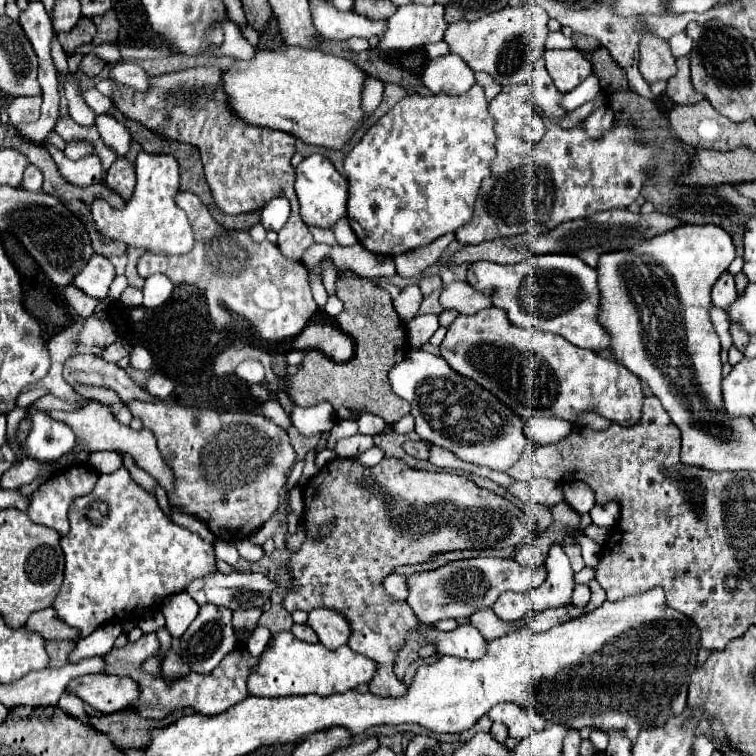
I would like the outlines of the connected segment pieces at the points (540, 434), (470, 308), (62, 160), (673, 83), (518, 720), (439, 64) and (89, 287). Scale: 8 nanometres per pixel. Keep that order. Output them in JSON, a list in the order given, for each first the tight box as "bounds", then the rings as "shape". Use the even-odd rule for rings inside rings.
[{"bounds":[526,416,574,444],"shape":[[[534,416],[526,422],[526,436],[534,440],[534,444],[556,444],[564,440],[572,432],[574,424],[566,418],[558,416]]]},{"bounds":[440,282,492,314],"shape":[[[454,282],[442,290],[440,304],[444,310],[458,310],[460,314],[476,314],[492,306],[492,300],[484,294],[474,292],[466,282]]]},{"bounds":[48,148,104,186],"shape":[[[48,148],[54,162],[58,164],[62,176],[76,186],[92,186],[94,182],[102,182],[104,180],[104,170],[102,170],[102,162],[98,160],[96,154],[92,156],[84,156],[80,160],[68,160],[60,150],[56,148]]]},{"bounds":[666,56,704,104],"shape":[[[682,56],[676,60],[678,72],[676,76],[672,76],[668,80],[668,88],[666,94],[676,102],[676,104],[696,104],[700,102],[704,96],[700,92],[694,90],[692,80],[690,80],[690,58]]]},{"bounds":[486,702,546,738],"shape":[[[500,702],[500,704],[492,706],[486,716],[492,722],[506,724],[512,738],[526,738],[534,732],[540,732],[546,726],[546,720],[542,720],[542,716],[538,716],[514,702]]]},{"bounds":[420,52,476,94],"shape":[[[452,52],[432,58],[420,80],[432,94],[462,94],[476,82],[468,64]]]},{"bounds":[74,254,116,298],"shape":[[[94,254],[88,260],[86,268],[74,278],[74,286],[92,298],[106,298],[114,278],[116,278],[116,270],[110,264],[110,260],[106,256]]]}]

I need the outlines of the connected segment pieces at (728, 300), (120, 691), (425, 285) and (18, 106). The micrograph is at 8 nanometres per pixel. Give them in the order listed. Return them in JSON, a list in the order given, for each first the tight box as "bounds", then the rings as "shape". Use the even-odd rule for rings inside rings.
[{"bounds":[712,272,738,310],"shape":[[[724,272],[712,288],[712,302],[714,302],[714,306],[724,310],[734,302],[734,296],[738,296],[736,286],[734,286],[734,276],[730,272]]]},{"bounds":[68,676,140,714],"shape":[[[80,676],[68,688],[102,714],[128,710],[140,698],[140,686],[130,676]]]},{"bounds":[418,276,442,296],"shape":[[[424,276],[424,278],[420,278],[420,282],[418,282],[418,286],[420,286],[420,290],[422,290],[422,296],[428,296],[428,294],[432,294],[434,290],[440,290],[442,288],[442,280],[440,280],[440,276]]]},{"bounds":[8,96,42,126],"shape":[[[40,96],[14,98],[14,100],[10,100],[10,102],[8,102],[10,124],[20,126],[20,124],[36,122],[36,120],[40,118],[40,104],[42,104],[42,98],[40,98]]]}]

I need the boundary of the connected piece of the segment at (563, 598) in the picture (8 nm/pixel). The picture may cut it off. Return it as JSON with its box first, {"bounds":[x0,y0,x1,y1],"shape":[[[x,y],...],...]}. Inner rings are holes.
{"bounds":[526,546,575,612],"shape":[[[554,546],[546,560],[547,578],[538,588],[532,588],[526,598],[532,598],[532,610],[544,612],[548,608],[558,608],[571,603],[575,587],[574,572],[564,554],[562,546]]]}

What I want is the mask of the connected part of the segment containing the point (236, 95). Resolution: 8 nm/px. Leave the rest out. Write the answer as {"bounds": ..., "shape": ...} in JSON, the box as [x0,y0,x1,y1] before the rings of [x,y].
{"bounds":[222,46,366,148],"shape":[[[286,46],[278,50],[256,50],[252,60],[236,60],[230,70],[222,72],[222,90],[226,92],[228,108],[238,120],[248,126],[272,128],[302,138],[306,144],[320,144],[326,148],[342,148],[354,128],[358,128],[366,116],[360,110],[360,90],[364,72],[352,62],[300,46]]]}

